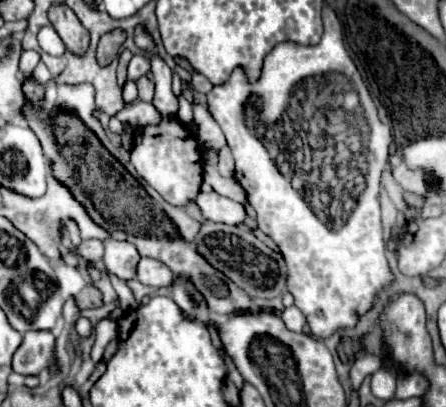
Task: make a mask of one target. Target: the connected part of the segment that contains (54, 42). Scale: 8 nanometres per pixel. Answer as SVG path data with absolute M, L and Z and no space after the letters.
M43 26L43 28L39 30L39 38L41 38L43 50L45 50L47 54L61 56L61 54L65 52L65 46L63 46L63 42L61 42L61 38L57 36L57 32L55 32L53 26Z

